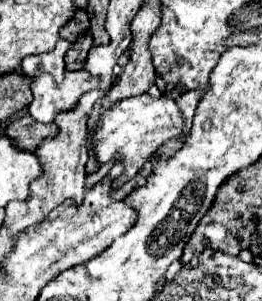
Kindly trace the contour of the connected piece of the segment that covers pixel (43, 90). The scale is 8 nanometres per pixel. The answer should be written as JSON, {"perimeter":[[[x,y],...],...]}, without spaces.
{"perimeter":[[[86,69],[80,71],[66,71],[62,83],[54,83],[44,75],[38,75],[32,81],[32,93],[34,101],[28,107],[30,115],[40,121],[48,123],[54,121],[58,113],[70,111],[76,107],[78,99],[100,85],[98,77],[92,77]]]}

